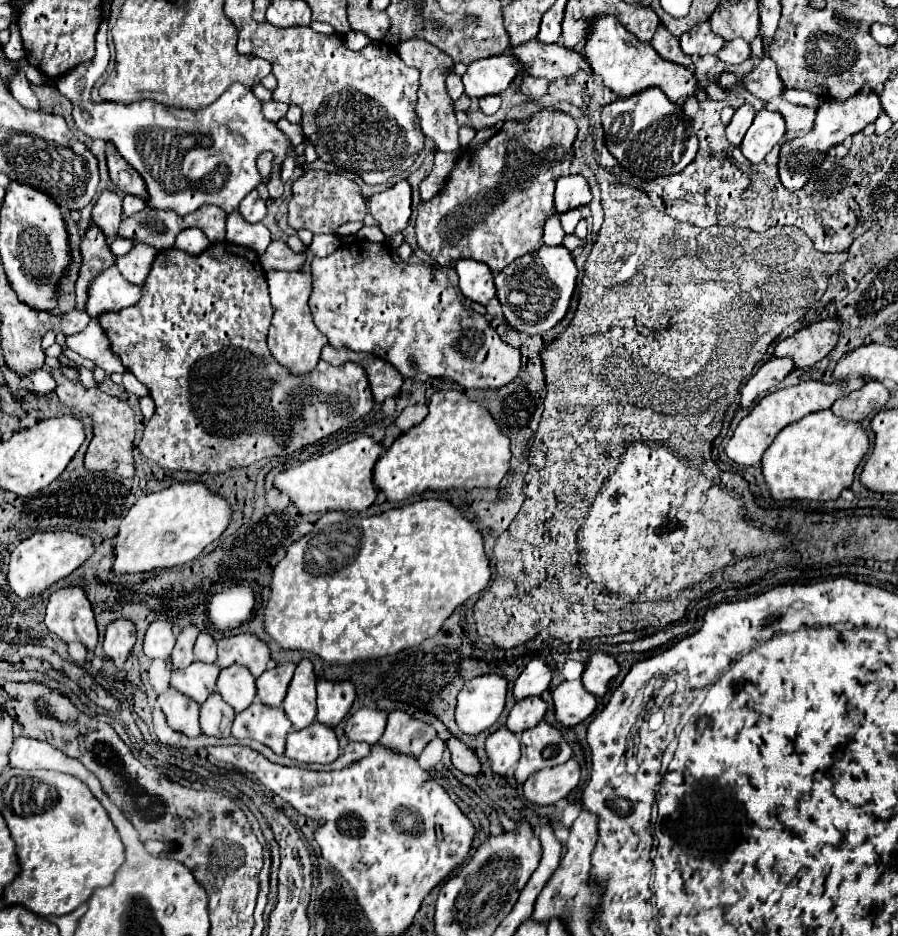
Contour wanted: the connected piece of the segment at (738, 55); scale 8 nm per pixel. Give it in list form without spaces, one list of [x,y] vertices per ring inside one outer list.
[[[737,38],[733,42],[727,42],[725,48],[719,52],[719,60],[727,62],[727,64],[741,64],[751,56],[751,44],[745,42],[743,38]]]

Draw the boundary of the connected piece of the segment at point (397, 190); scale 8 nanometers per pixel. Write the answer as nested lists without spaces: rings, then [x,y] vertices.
[[[407,180],[397,182],[393,188],[369,198],[369,212],[377,226],[391,238],[395,232],[403,232],[411,216],[411,186]]]

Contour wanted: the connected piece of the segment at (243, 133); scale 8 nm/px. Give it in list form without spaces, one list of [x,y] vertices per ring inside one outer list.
[[[233,84],[227,92],[223,92],[211,106],[203,110],[183,110],[183,108],[167,108],[163,104],[155,104],[153,100],[139,100],[131,104],[119,102],[91,102],[89,98],[73,106],[73,120],[77,128],[89,138],[99,138],[115,144],[119,154],[143,176],[149,192],[147,204],[159,210],[169,208],[187,208],[187,186],[195,186],[195,210],[203,204],[213,204],[225,210],[227,214],[235,212],[239,202],[257,186],[261,180],[255,180],[255,160],[261,152],[271,150],[275,154],[271,164],[269,178],[269,196],[279,198],[283,194],[281,182],[281,164],[287,154],[295,148],[293,142],[277,128],[275,122],[269,122],[261,114],[261,102],[253,96],[251,88],[243,84]]]

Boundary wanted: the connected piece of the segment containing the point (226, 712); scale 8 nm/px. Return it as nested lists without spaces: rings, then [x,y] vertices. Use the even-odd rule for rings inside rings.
[[[215,692],[201,706],[201,732],[215,738],[227,738],[231,734],[231,720],[235,718],[233,708],[223,702],[223,698]]]

